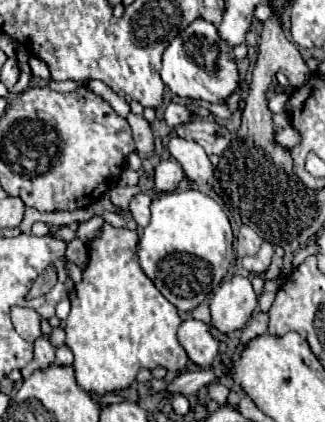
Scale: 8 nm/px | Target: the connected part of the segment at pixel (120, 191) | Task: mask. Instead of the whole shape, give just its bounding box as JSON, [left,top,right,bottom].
[110,186,140,210]

